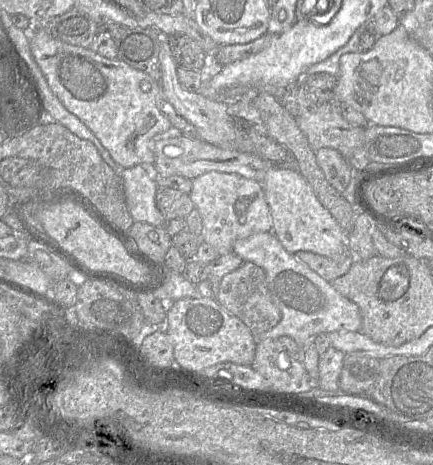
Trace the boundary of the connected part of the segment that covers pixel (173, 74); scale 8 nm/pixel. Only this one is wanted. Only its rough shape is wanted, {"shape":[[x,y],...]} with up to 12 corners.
{"shape":[[168,36],[159,63],[164,99],[197,137],[234,148],[237,127],[227,103],[188,91],[177,77]]}

